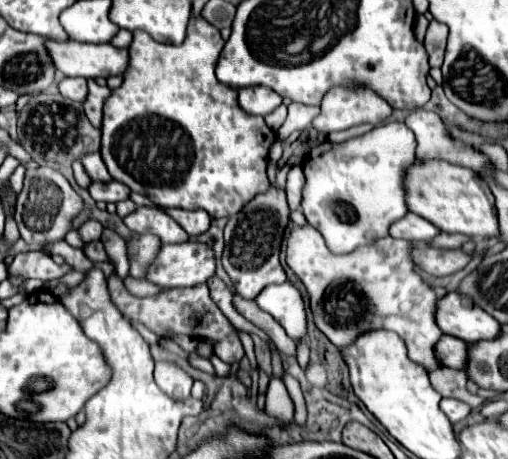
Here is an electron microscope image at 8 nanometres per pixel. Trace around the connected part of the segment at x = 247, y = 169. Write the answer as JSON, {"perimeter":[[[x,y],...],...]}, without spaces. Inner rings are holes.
{"perimeter":[[[192,17],[188,21],[182,45],[158,43],[148,33],[134,31],[128,47],[128,67],[122,75],[124,81],[104,101],[100,149],[102,159],[116,181],[146,195],[160,207],[178,207],[188,211],[204,209],[212,219],[230,217],[258,193],[268,191],[268,151],[276,141],[276,133],[268,129],[264,117],[242,111],[238,105],[238,89],[222,85],[216,79],[214,69],[222,47],[224,39],[220,37],[220,31],[202,17]]]}

